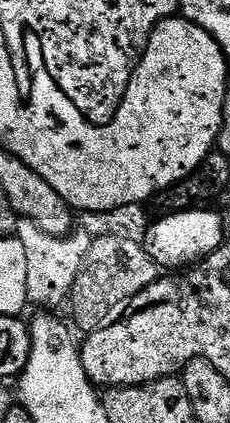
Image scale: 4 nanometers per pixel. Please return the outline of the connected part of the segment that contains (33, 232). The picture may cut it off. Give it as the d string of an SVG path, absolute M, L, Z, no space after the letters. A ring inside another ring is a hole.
M21 220L17 223L16 237L20 238L27 254L27 296L37 308L57 308L73 293L73 285L89 251L91 234L80 228L63 238L47 236L38 226Z

